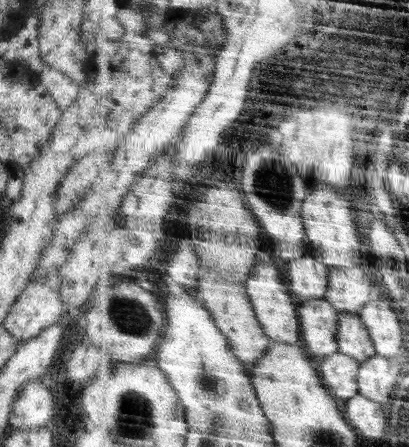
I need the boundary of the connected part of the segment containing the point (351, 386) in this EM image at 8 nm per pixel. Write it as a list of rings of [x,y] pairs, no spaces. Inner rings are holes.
[[[342,352],[321,358],[319,362],[332,393],[345,401],[360,394],[359,373],[364,363]]]

